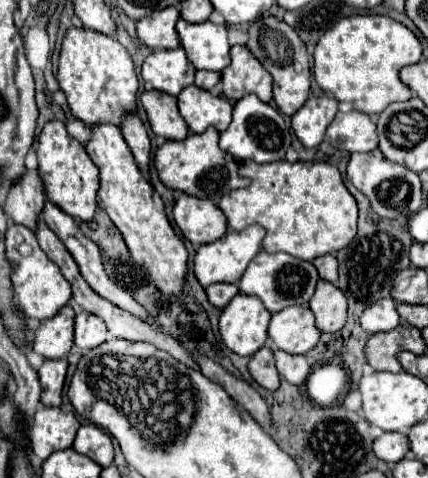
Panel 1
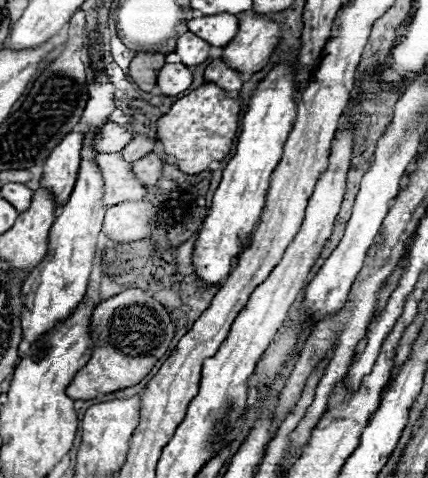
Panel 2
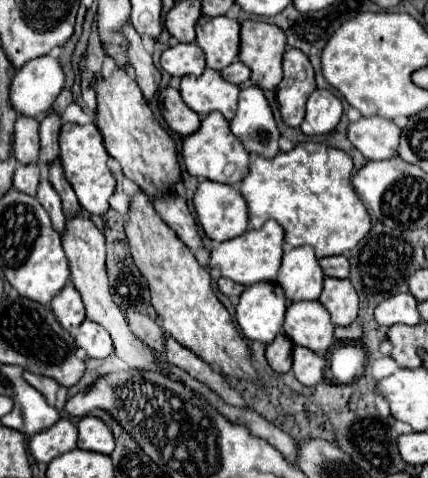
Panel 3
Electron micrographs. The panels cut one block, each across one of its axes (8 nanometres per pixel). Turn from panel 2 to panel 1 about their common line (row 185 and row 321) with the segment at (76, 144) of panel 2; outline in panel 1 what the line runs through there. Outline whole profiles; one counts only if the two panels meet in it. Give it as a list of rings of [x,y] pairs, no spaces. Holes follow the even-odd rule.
[[[66,304],[56,316],[42,320],[34,332],[34,350],[44,358],[62,358],[74,340],[74,308]]]

